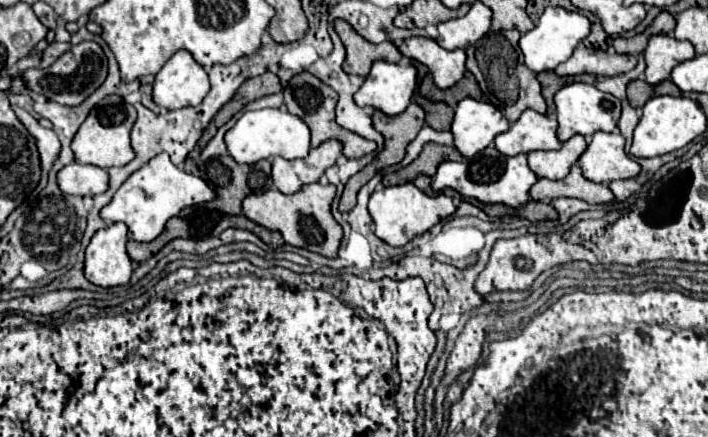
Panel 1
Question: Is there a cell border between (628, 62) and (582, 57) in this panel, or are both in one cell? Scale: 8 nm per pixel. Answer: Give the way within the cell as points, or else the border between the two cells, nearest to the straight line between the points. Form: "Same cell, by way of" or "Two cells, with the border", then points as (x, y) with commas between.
Same cell, by way of (605, 65)

